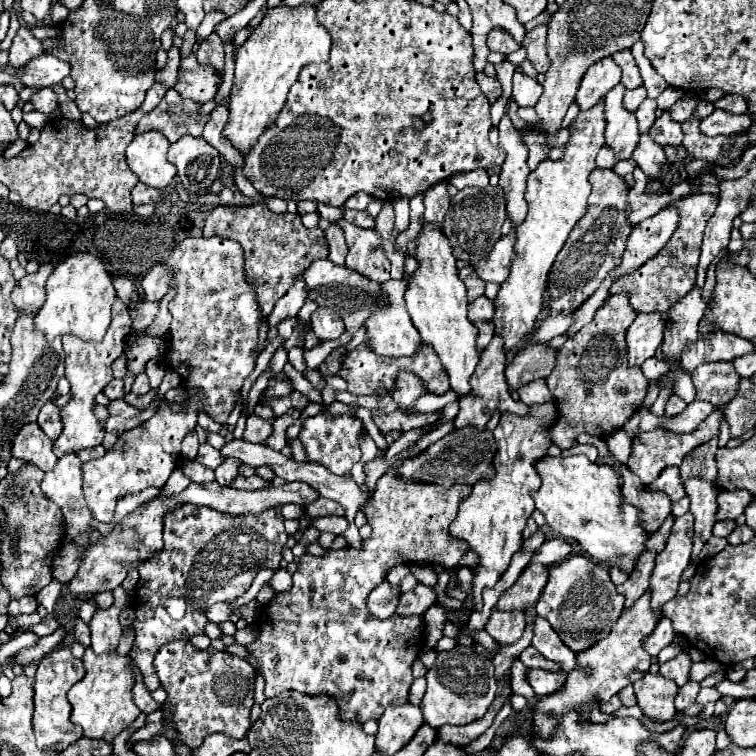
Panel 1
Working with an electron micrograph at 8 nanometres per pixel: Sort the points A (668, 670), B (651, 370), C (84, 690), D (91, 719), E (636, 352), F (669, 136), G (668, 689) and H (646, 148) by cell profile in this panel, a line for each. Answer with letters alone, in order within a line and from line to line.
A
B
C D
E
F
G
H

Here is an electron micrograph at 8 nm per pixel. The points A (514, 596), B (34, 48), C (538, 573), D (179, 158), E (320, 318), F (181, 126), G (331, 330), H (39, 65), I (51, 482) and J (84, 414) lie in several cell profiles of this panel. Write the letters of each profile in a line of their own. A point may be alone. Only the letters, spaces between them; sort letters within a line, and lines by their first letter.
A C
B
D
E G
F
H
I
J

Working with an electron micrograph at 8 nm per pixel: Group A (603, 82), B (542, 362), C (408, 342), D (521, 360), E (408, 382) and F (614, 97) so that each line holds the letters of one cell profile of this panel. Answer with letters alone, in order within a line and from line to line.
A
B D
C
E
F

